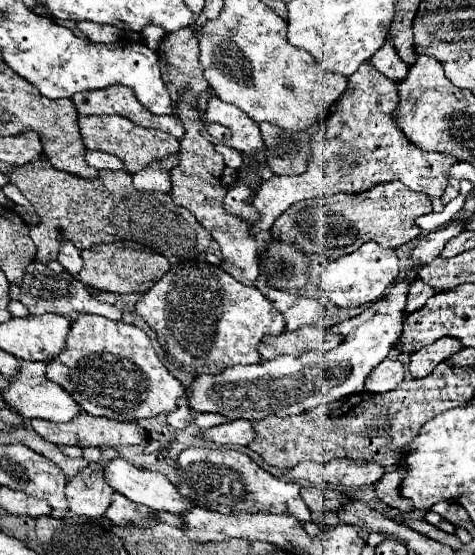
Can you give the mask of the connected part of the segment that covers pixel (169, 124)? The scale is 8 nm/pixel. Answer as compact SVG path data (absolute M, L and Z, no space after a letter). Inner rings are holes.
M123 85L105 87L93 93L77 93L73 97L73 103L79 115L121 115L131 119L139 127L161 129L175 135L177 139L181 139L185 133L181 121L175 115L157 117L149 113L143 105L139 105L131 89Z

